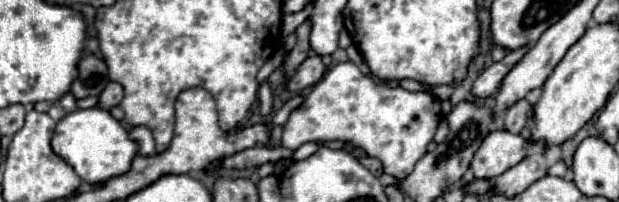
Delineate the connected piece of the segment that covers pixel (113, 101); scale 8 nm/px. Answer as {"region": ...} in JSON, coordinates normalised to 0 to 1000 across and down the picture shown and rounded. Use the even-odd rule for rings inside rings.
{"region":[[[176,401],[173,431],[166,441],[166,460],[160,470],[160,530],[163,540],[179,540],[186,520],[192,520],[199,490],[199,431],[192,411]]]}

